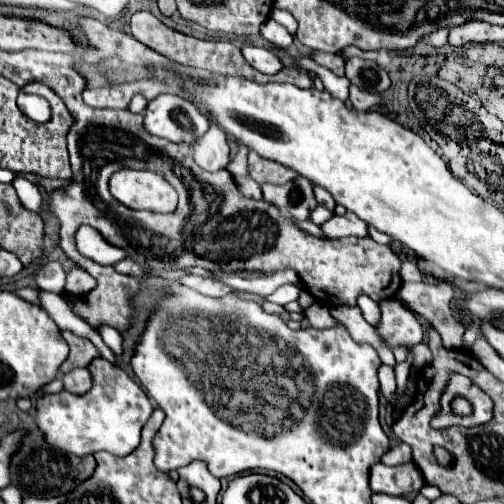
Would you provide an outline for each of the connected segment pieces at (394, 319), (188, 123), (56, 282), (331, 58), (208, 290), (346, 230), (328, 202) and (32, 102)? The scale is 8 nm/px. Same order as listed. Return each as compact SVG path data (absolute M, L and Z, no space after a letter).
M389 298L379 302L381 320L375 324L377 334L389 348L411 348L421 342L423 328L417 316L407 310L397 298Z
M159 94L145 108L145 128L171 142L193 144L209 130L209 120L185 98Z
M47 262L37 274L35 274L37 286L41 290L49 290L55 294L61 294L65 290L65 270L59 262Z
M313 52L311 60L315 60L319 66L329 68L337 76L345 76L345 58L341 54L325 54L325 52Z
M185 276L181 278L181 284L205 294L205 296L225 296L229 292L233 292L233 288L229 288L227 284L213 280L213 278L203 278L203 276Z
M345 212L343 216L333 214L323 226L323 232L329 238L341 238L341 236L357 236L357 238L367 238L367 224L363 220L359 220L355 214Z
M315 186L315 198L317 198L317 202L321 204L321 206L325 206L327 210L335 210L335 200L331 198L331 194L327 194L327 190L323 190L321 186Z
M19 92L19 98L17 98L17 106L19 110L29 116L31 120L35 122L47 122L51 118L51 106L45 98L41 96L33 96L33 94L25 94L25 92Z

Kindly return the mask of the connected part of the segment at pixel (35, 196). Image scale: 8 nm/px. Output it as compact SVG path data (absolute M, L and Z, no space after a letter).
M19 176L19 178L13 182L13 188L17 190L19 200L21 200L21 204L23 204L27 210L31 210L31 212L35 212L35 214L39 214L39 216L43 214L45 200L43 200L39 188L37 188L33 182L29 182L27 178Z

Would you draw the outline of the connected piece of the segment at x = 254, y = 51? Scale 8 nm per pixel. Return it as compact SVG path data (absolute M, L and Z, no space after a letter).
M245 46L243 48L243 56L245 60L259 72L263 74L277 74L279 70L283 70L281 60L277 58L275 52L267 50L267 48L257 48L257 46Z

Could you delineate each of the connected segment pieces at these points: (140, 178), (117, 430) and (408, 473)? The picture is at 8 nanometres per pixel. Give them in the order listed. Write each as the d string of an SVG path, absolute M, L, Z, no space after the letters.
M123 168L109 180L111 194L133 210L173 212L177 206L177 194L173 186L155 172Z
M95 358L89 370L93 374L93 388L87 394L73 396L63 390L37 400L37 426L51 446L69 454L87 456L99 450L115 456L131 454L141 442L141 430L153 406L141 386L105 358Z
M377 462L369 470L369 484L373 492L403 496L409 492L419 492L425 482L419 474L419 468L413 462L399 466L385 466Z

